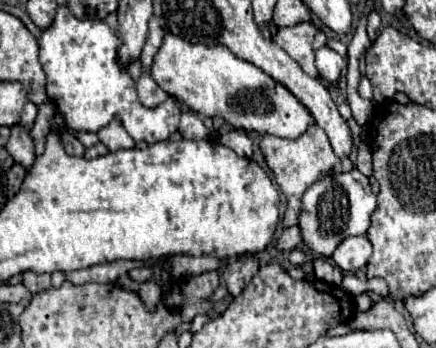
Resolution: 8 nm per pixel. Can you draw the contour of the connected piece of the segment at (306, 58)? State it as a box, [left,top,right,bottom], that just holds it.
[272,21,322,79]

